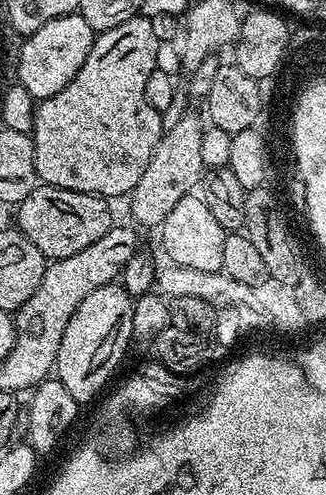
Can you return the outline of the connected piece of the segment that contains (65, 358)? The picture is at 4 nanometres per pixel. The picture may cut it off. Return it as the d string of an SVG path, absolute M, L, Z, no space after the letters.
M123 284L103 285L98 291L90 291L90 295L78 303L74 315L70 315L70 323L66 323L66 331L62 331L62 343L58 343L54 377L76 401L94 400L103 391L104 384L115 375L128 349L128 341L133 340L133 300Z

